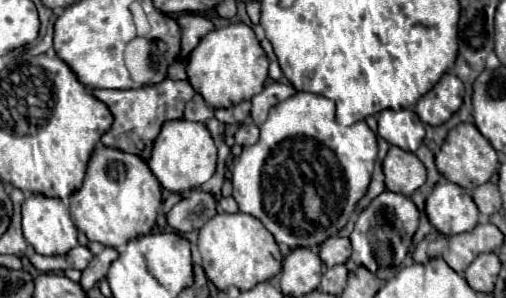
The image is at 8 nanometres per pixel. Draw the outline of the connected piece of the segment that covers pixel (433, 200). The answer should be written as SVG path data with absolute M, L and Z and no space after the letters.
M439 181L435 185L433 193L427 197L425 211L431 225L445 235L471 231L481 221L471 195L451 181Z

